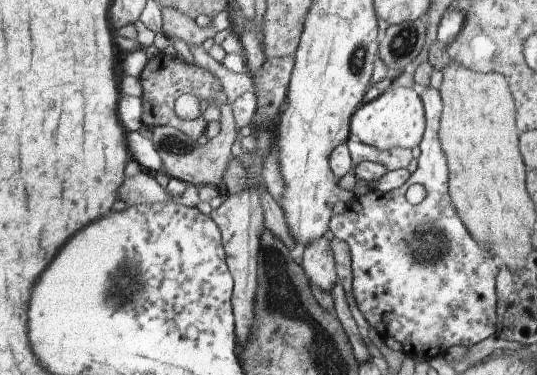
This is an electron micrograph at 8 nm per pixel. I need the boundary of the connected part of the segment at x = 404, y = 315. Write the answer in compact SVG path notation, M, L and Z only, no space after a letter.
M424 86L419 95L425 111L425 132L420 140L421 156L418 167L409 177L409 183L418 183L426 189L425 200L418 205L410 204L404 197L409 183L398 189L381 194L370 190L366 195L352 200L344 213L332 216L329 229L336 239L349 245L351 255L351 293L366 321L380 337L392 337L402 345L402 351L410 358L433 358L444 355L451 347L470 348L475 343L497 334L496 278L499 262L492 251L482 247L466 229L453 206L449 194L449 177L446 159L439 142L439 121L442 111L440 92L433 86Z

